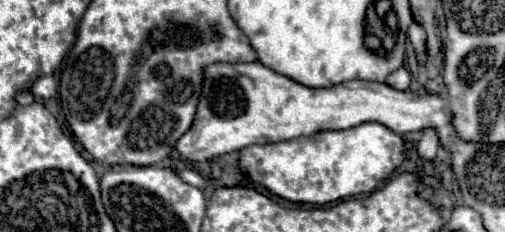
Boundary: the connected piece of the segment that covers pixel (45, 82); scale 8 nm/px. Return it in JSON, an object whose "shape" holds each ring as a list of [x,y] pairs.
{"shape":[[[41,76],[41,78],[37,78],[35,84],[31,86],[31,94],[33,94],[37,100],[55,98],[55,96],[57,96],[57,84],[55,84],[53,76]]]}

